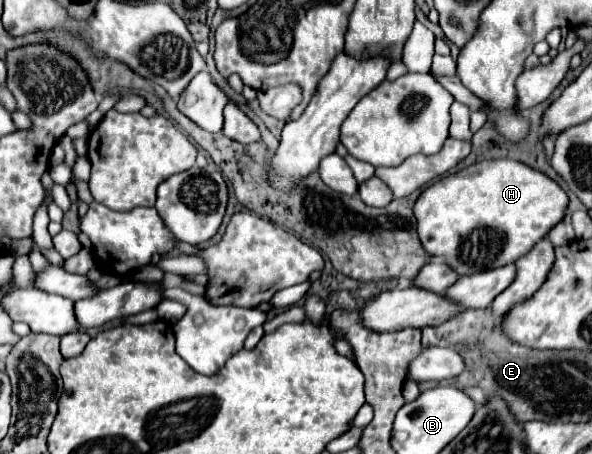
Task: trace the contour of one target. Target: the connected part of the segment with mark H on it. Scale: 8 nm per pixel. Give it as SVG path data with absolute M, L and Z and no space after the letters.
M497 158L477 162L431 184L415 202L415 216L419 224L419 238L425 250L429 254L445 256L445 262L457 274L467 276L481 270L507 266L525 256L541 238L549 234L553 226L557 226L565 218L567 204L569 196L547 174L511 158Z

